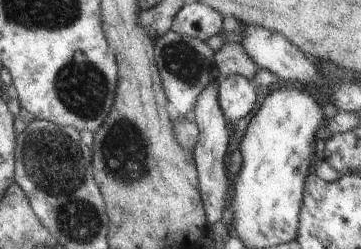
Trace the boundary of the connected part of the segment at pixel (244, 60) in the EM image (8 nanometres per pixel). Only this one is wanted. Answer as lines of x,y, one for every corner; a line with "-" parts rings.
225,43
216,53
216,63
223,79
238,74
257,81
263,71
258,62
247,52
243,43

